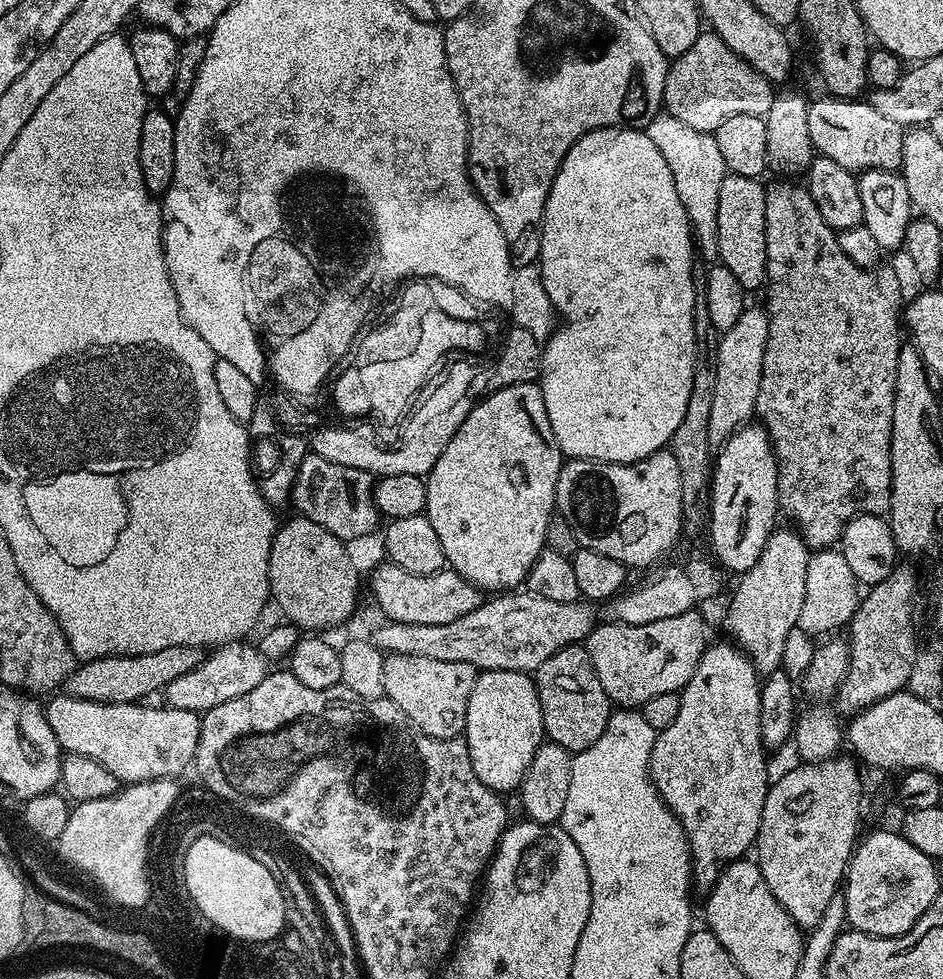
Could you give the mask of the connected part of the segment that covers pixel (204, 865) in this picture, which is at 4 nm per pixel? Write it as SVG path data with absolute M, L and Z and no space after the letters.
M205 835L202 838L198 838L190 846L190 850L184 857L187 859L188 864L187 880L190 885L190 895L196 896L196 901L198 901L198 910L203 910L206 914L206 918L211 918L211 920L218 921L223 928L228 928L228 931L235 934L235 936L260 936L265 942L275 941L277 937L285 931L286 921L284 919L282 890L279 889L279 882L274 874L271 873L271 870L263 866L263 861L255 861L250 854L244 852L240 848L236 848L235 845L227 840L217 839L215 835Z

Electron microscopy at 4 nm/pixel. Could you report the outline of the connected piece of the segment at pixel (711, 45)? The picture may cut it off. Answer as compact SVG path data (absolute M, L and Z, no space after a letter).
M704 30L686 54L669 63L663 107L674 118L686 122L686 126L715 134L718 126L722 126L726 118L734 118L734 114L766 117L777 97L772 88L773 81L734 54L734 50L730 50L730 46L726 46L715 32Z

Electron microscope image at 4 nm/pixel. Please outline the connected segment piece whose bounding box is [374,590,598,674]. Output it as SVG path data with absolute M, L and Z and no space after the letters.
M512 590L507 594L496 594L485 599L479 607L470 610L470 614L462 614L454 622L446 622L438 626L425 624L407 624L406 622L384 622L374 635L377 648L391 654L418 654L424 658L438 658L442 662L470 662L478 670L514 670L515 672L535 673L537 668L558 650L568 648L572 644L587 641L593 628L598 623L596 612L589 601L581 598L574 602L550 602L550 598L542 598L527 590Z

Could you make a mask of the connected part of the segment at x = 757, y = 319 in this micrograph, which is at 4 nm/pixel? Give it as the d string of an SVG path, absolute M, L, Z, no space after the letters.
M745 307L744 313L730 326L730 330L719 337L717 346L717 382L714 389L714 402L711 403L709 442L712 446L719 446L733 434L743 428L753 419L758 402L758 386L762 382L762 358L766 350L768 337L768 314L763 307Z

